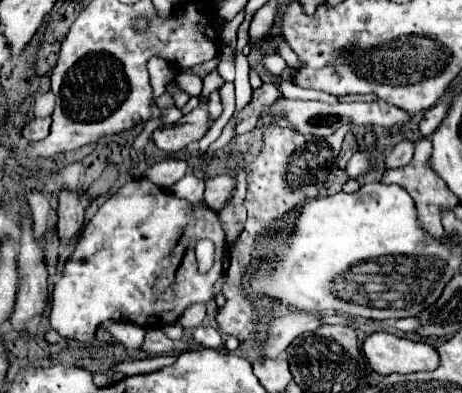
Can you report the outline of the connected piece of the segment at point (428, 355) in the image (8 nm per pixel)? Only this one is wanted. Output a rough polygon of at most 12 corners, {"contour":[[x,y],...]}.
{"contour":[[390,333],[362,353],[378,375],[432,371],[434,347]]}

